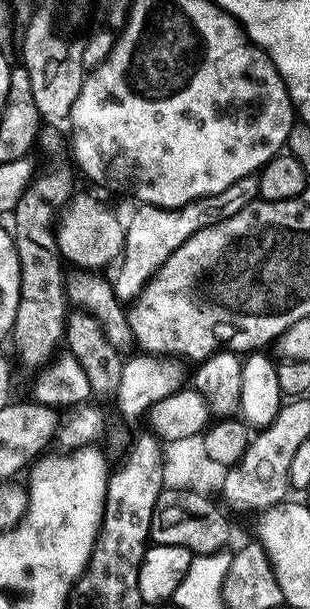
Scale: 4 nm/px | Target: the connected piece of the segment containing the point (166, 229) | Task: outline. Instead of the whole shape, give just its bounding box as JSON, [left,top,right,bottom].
[115,175,258,299]

